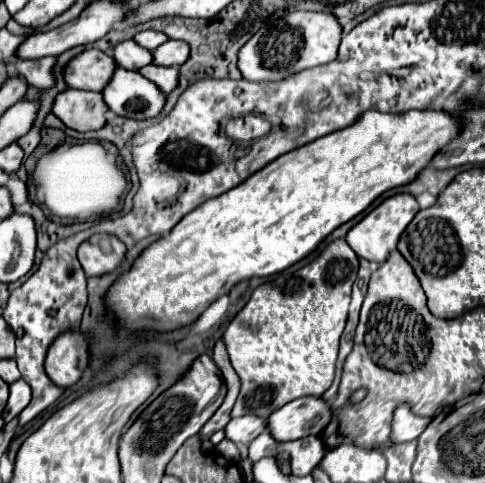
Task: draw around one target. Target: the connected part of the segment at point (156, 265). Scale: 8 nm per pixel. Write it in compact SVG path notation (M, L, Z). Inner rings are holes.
M368 110L368 112L362 112L360 114L360 122L354 122L350 124L348 128L342 128L342 130L336 130L332 134L326 134L310 144L304 144L302 148L296 148L288 154L282 154L280 158L276 158L272 164L264 166L262 170L254 172L250 178L246 178L240 186L236 186L234 190L228 190L216 198L210 198L208 202L204 202L202 206L198 206L192 214L186 214L174 228L168 236L156 240L154 244L150 244L140 256L138 260L134 262L134 266L122 274L118 278L118 282L110 288L110 292L106 294L106 308L112 310L114 318L118 318L118 322L126 328L154 328L154 330L174 330L174 328L180 328L182 324L190 324L194 322L220 294L228 294L232 290L232 286L240 280L250 280L254 276L270 276L270 274L276 274L276 272L282 272L286 270L288 266L300 262L302 258L306 258L310 252L314 252L318 248L318 244L330 234L334 232L338 226L342 226L344 222L356 218L358 214L362 214L382 192L390 190L390 188L398 188L398 186L404 186L404 184L410 184L412 180L416 180L416 176L432 162L436 150L440 152L444 146L448 146L456 134L460 134L460 124L462 120L458 116L452 116L444 110L408 110L408 112L402 112L402 114L384 114L384 112L378 112L378 110Z

